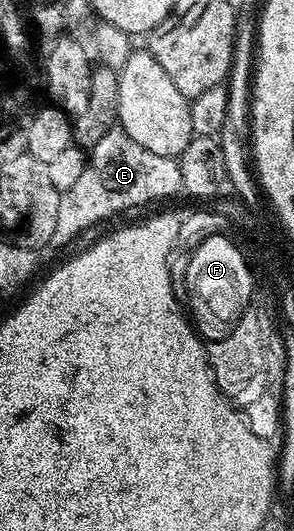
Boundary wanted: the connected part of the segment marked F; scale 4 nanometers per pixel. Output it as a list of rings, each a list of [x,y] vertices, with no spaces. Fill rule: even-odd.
[[[216,232],[199,243],[197,250],[190,255],[184,285],[184,297],[189,297],[187,310],[197,332],[206,340],[225,339],[235,324],[242,318],[254,296],[254,275],[247,263],[246,255],[229,238]]]

